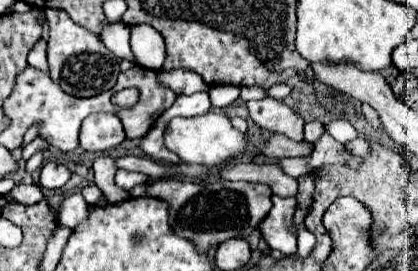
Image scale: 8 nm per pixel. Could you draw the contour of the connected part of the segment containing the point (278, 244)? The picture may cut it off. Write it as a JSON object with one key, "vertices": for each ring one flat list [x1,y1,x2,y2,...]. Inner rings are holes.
{"vertices":[[273,195,273,209,261,223,261,233,271,249,281,251,283,255,293,255,297,249,297,233,293,229,293,211,295,197]]}

